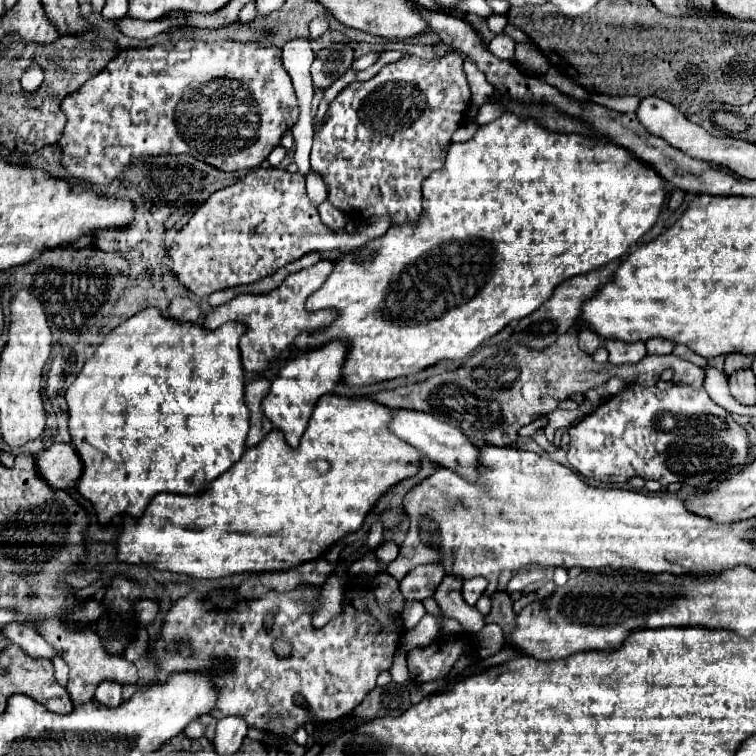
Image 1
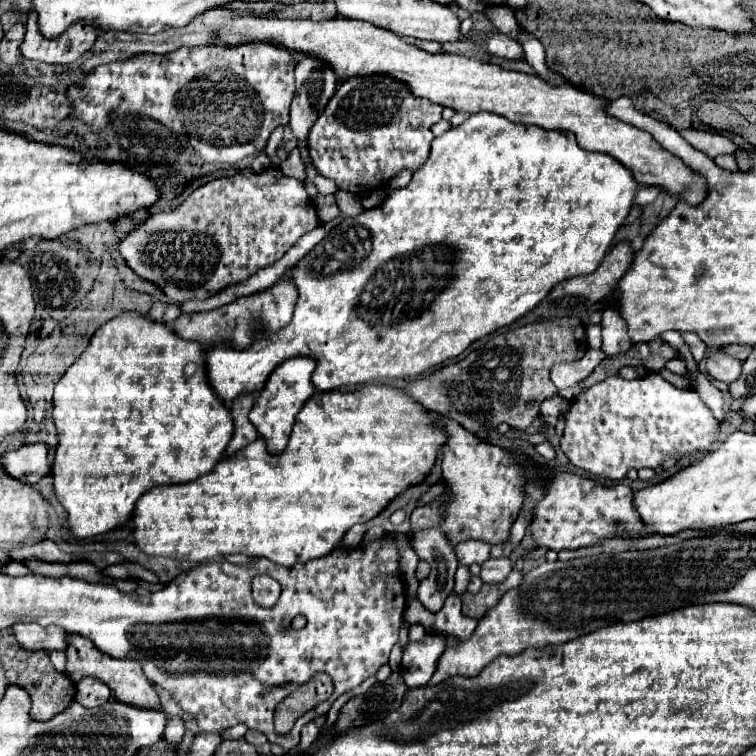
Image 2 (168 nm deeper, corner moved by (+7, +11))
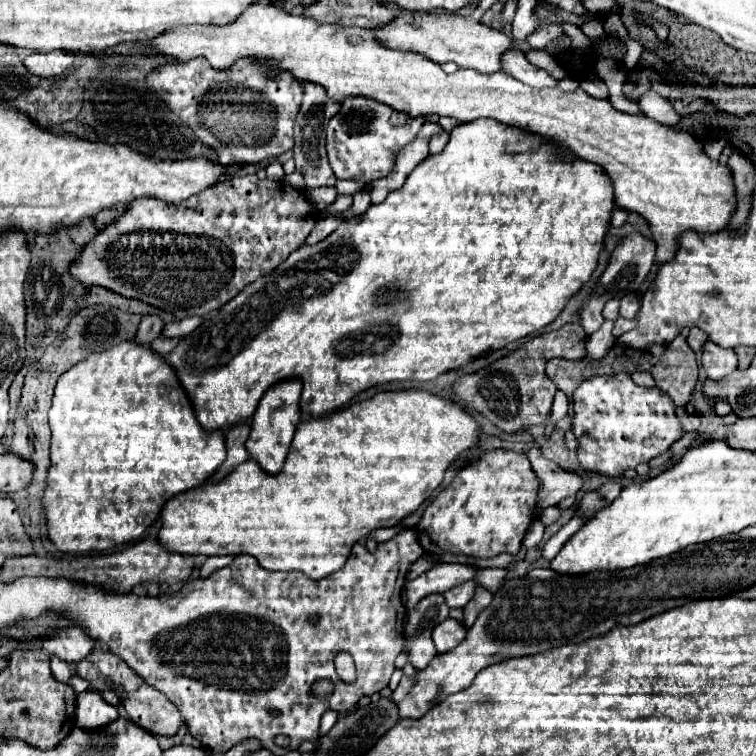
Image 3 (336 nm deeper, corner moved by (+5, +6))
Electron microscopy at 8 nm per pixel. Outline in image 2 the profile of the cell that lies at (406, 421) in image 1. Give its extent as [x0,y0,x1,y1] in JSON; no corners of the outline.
[411,418,525,546]

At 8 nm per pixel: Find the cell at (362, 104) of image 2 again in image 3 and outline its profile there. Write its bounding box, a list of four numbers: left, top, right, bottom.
[327,97,425,185]

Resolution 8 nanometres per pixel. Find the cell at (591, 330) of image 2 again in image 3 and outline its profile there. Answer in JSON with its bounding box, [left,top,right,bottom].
[613,317,637,337]

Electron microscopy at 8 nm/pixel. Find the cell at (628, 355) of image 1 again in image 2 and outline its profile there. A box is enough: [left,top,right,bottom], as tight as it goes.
[601,308,633,356]

